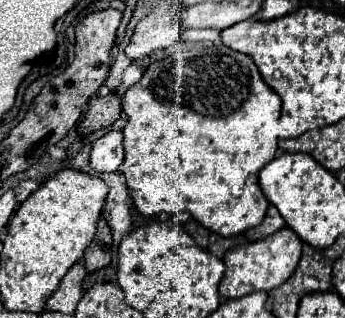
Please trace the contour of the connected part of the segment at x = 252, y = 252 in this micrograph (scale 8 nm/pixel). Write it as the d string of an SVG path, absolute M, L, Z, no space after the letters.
M283 227L275 235L269 235L255 243L231 249L223 257L227 269L225 269L225 277L219 285L219 293L225 299L233 299L233 297L243 297L257 289L271 291L271 289L279 287L281 283L287 281L287 277L291 273L295 273L295 267L299 265L299 259L301 259L301 247L303 247L303 241L299 239L299 235L295 231L291 231L289 227Z

